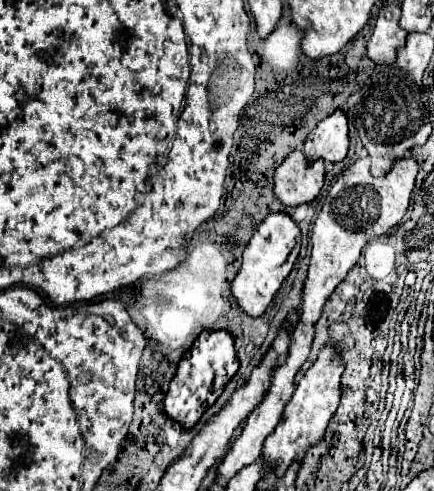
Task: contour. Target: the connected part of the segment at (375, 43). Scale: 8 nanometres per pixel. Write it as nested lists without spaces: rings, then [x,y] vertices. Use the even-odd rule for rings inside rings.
[[[385,5],[379,11],[379,15],[375,19],[373,35],[367,43],[367,55],[375,63],[391,65],[397,59],[397,49],[405,45],[409,33],[405,29],[401,29],[399,17],[401,17],[399,5]]]

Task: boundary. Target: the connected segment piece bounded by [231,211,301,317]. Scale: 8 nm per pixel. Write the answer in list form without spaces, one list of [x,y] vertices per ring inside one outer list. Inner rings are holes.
[[[279,211],[263,219],[259,229],[253,233],[251,241],[247,243],[243,251],[243,265],[235,281],[231,283],[231,289],[233,289],[231,293],[245,313],[249,313],[251,317],[265,313],[273,295],[279,291],[281,283],[291,273],[299,255],[299,247],[301,247],[301,231],[289,213]]]

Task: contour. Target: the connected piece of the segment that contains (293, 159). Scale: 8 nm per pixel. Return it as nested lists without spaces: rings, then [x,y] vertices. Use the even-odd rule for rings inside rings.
[[[301,149],[289,153],[275,171],[275,197],[285,205],[311,203],[325,179],[325,161],[309,161]]]

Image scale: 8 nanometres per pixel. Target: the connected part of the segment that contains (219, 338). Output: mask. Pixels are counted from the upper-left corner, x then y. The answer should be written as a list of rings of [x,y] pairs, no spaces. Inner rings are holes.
[[[221,329],[221,331],[203,331],[195,343],[191,345],[191,349],[183,355],[183,359],[179,361],[177,373],[169,385],[169,391],[165,395],[165,413],[179,421],[183,427],[193,427],[203,411],[207,407],[211,407],[217,397],[223,393],[225,385],[229,383],[229,379],[237,373],[239,369],[239,359],[235,353],[235,337],[233,333]]]

